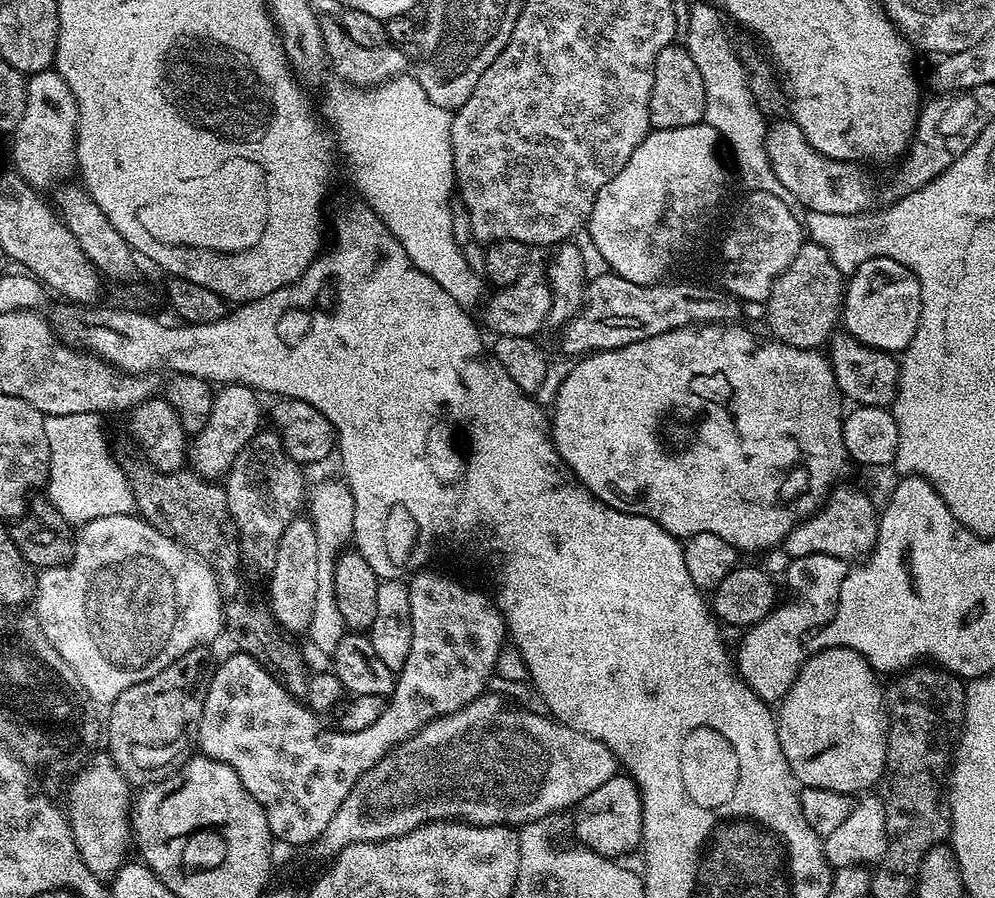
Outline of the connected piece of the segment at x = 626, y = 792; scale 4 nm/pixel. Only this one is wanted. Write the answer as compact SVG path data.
M617 774L610 782L602 782L598 790L586 794L575 805L576 836L581 845L600 856L620 858L623 852L632 852L641 847L642 816L640 810L640 792L636 789L631 776Z

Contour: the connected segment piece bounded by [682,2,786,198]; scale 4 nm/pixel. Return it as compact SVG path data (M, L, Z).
M710 2L693 3L688 9L690 22L688 32L682 38L683 47L687 48L690 58L694 58L694 66L698 66L698 74L702 74L702 86L706 86L706 110L703 123L709 124L716 131L721 141L728 143L732 156L736 159L736 168L740 171L740 180L748 192L765 192L774 194L774 198L784 196L782 182L768 161L764 146L766 119L756 105L756 96L748 85L748 72L724 29L725 17L719 8Z

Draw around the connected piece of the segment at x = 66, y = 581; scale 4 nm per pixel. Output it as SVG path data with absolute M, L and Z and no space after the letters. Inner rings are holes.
M139 515L98 518L83 525L79 532L72 559L59 568L43 569L37 575L34 615L50 646L78 674L78 682L82 682L90 699L97 705L108 706L122 690L149 680L190 649L211 645L217 639L212 632L221 635L216 623L222 616L208 616L208 612L222 608L222 604L212 604L212 596L222 596L222 588L216 585L218 577L205 560L147 524ZM128 604L144 604L148 608L148 624L144 624L144 616L132 616Z

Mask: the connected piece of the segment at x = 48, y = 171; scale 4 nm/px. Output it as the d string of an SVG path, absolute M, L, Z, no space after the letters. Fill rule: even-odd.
M54 69L31 73L26 82L26 109L16 129L13 129L12 164L13 169L32 188L44 190L50 182L61 183L77 169L76 129L79 127L77 100L69 84Z

